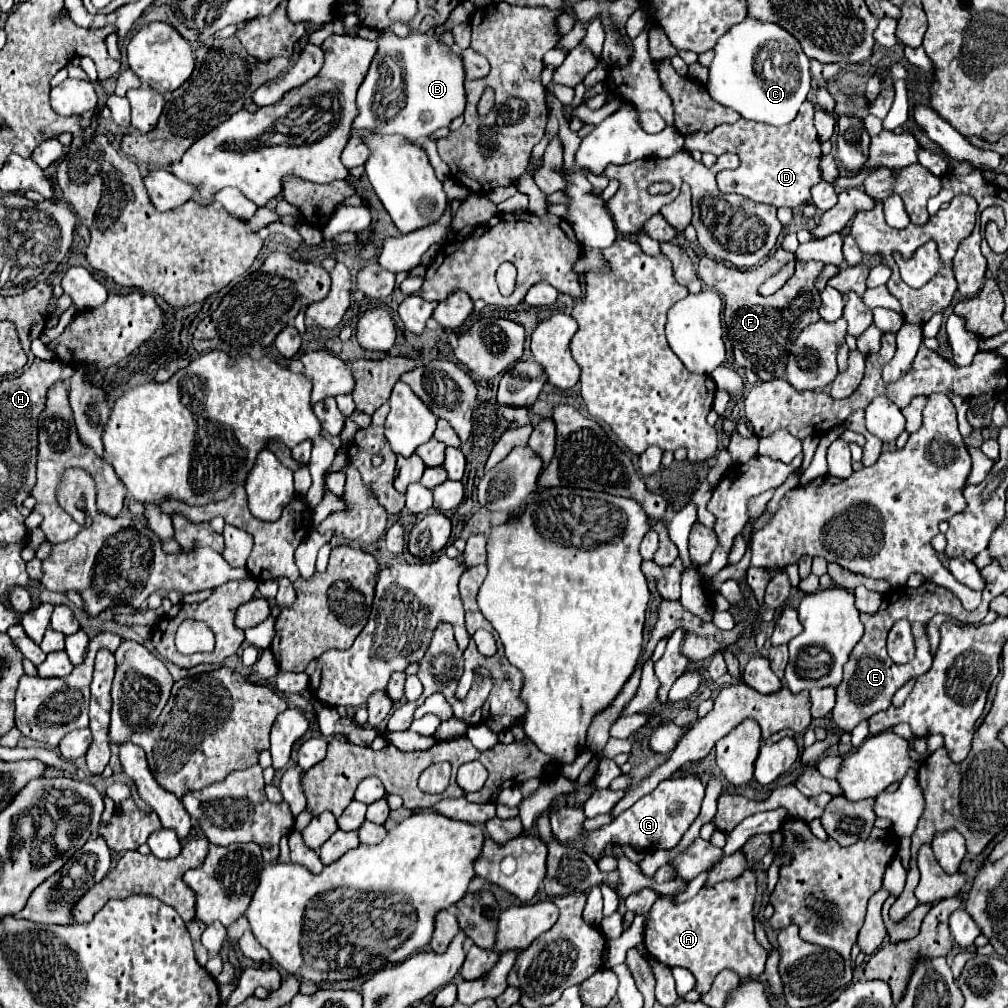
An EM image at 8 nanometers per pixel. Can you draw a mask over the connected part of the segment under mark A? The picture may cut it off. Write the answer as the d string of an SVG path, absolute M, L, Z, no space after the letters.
M745 872L735 880L723 880L715 886L703 886L687 902L675 902L671 896L659 896L649 910L643 932L643 944L650 956L664 965L689 969L695 979L694 990L707 993L715 976L729 968L741 978L755 978L763 972L767 950L753 936L753 900L755 872Z

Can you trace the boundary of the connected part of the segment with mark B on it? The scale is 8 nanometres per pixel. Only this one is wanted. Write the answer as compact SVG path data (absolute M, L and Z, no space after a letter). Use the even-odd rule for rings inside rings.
M391 28L379 30L377 36L377 54L369 66L369 72L359 88L357 94L357 106L359 116L353 122L353 134L347 142L341 162L347 166L347 170L361 166L367 160L367 146L359 142L359 130L371 128L379 134L399 134L405 138L411 138L413 142L421 142L437 128L449 126L451 120L463 114L465 110L465 70L461 52L449 48L441 38L429 32L409 32L405 38L397 36ZM383 54L399 54L399 62L403 62L403 74L407 74L407 106L391 118L391 122L383 122L383 118L375 118L375 110L371 110L371 94L375 94L375 82L379 82L379 62L383 62Z

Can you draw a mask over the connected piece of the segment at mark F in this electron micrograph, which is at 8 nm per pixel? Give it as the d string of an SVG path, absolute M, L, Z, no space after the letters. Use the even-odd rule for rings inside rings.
M777 248L761 266L743 268L743 270L725 266L711 258L701 258L697 266L697 276L703 280L707 288L711 286L715 292L723 294L721 296L723 298L723 320L727 326L729 340L733 344L735 362L739 366L753 370L761 380L781 378L785 374L783 366L787 362L791 342L795 342L803 326L819 320L817 308L821 304L821 298L813 282L823 270L823 266L825 264L821 262L801 262L797 260L793 252L785 252L783 248ZM789 260L795 260L797 266L795 266L795 274L787 280L787 284L773 296L767 296L767 298L759 296L757 294L759 284L763 284Z

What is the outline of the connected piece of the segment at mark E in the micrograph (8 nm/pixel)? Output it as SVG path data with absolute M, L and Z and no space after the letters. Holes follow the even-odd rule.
M923 582L919 588L895 588L891 594L887 594L879 606L879 610L875 614L865 614L861 612L861 622L865 626L865 632L861 636L861 640L857 642L857 646L853 648L849 662L843 666L843 680L837 686L837 700L835 700L835 708L833 708L833 720L835 724L845 730L851 732L861 720L871 718L873 714L887 710L891 706L891 698L893 694L911 678L917 678L921 674L925 674L931 668L931 654L927 648L927 638L925 638L925 630L923 624L943 612L943 614L951 614L957 616L959 622L963 624L977 624L986 616L989 610L989 602L982 601L977 609L973 611L963 610L959 598L947 590L945 586L937 586L933 582ZM905 618L911 624L911 632L915 636L915 658L907 664L895 664L889 656L887 656L887 648L885 648L885 640L887 640L887 632L893 626L895 620Z

